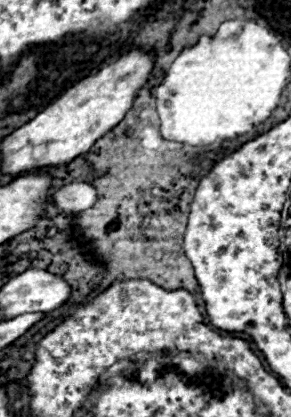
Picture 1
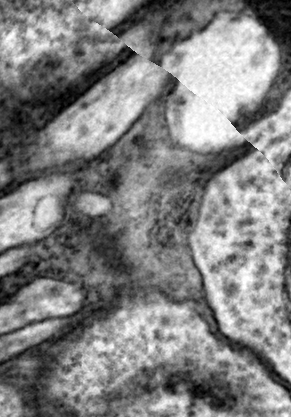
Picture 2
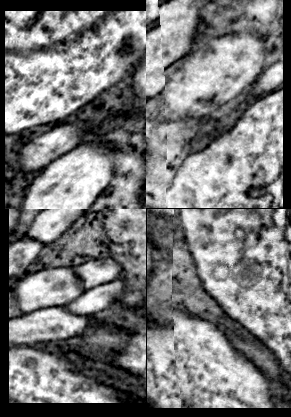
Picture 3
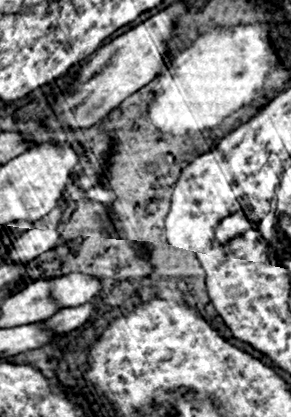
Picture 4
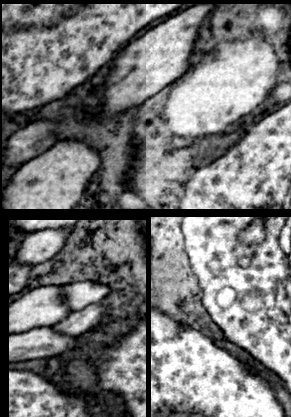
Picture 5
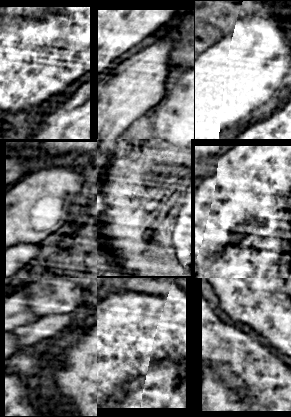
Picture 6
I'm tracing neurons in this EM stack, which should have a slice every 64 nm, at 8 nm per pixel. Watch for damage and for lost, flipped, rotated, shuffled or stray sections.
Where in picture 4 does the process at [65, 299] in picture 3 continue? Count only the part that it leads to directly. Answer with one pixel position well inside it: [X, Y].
[35, 302]

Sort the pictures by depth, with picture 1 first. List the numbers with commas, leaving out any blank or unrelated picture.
1, 2, 6, 4, 5, 3

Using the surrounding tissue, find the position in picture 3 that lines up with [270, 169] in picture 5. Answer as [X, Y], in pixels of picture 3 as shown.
[261, 155]

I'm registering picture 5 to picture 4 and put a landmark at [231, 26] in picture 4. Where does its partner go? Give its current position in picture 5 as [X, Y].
[244, 32]

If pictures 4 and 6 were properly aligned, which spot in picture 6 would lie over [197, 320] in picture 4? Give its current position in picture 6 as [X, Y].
[178, 300]

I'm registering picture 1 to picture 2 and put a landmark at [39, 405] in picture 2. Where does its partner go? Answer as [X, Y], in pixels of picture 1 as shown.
[30, 397]

